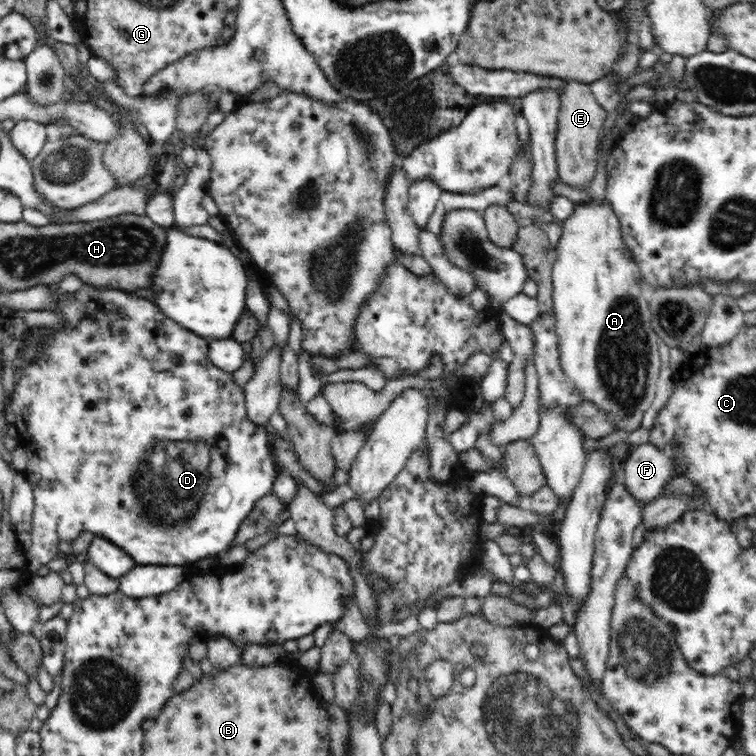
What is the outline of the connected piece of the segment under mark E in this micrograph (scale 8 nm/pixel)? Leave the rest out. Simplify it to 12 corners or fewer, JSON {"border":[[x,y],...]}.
{"border":[[565,80],[555,136],[558,178],[584,188],[606,113],[586,82]]}

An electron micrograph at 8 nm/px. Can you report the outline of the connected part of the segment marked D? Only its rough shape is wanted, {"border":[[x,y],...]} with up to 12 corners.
{"border":[[84,285],[14,372],[28,572],[233,547],[270,427],[152,302]]}

